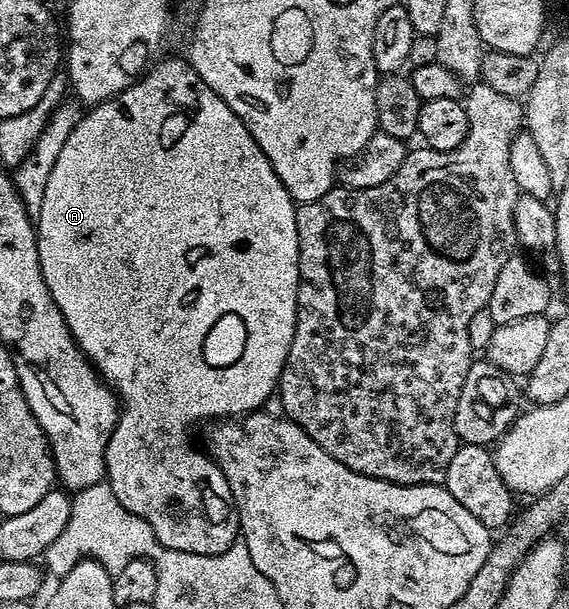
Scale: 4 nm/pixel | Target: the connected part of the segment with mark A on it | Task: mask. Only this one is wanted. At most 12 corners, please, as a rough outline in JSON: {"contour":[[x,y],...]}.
{"contour":[[185,58],[68,133],[52,301],[120,400],[105,482],[239,538],[189,427],[298,327],[296,204]]}

